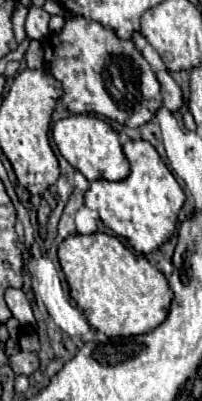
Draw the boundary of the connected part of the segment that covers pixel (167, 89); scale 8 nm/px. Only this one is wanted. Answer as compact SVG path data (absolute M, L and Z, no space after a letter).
M166 69L156 71L156 77L162 85L162 99L164 99L164 107L168 107L170 111L178 111L182 105L182 91L176 85L176 81L170 77L170 73Z

